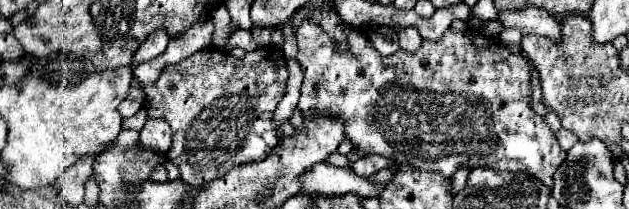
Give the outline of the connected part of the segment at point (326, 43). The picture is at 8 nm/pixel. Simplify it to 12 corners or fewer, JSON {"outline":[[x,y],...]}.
{"outline":[[296,30],[298,110],[444,176],[566,160],[532,66],[474,30],[382,56]]}

